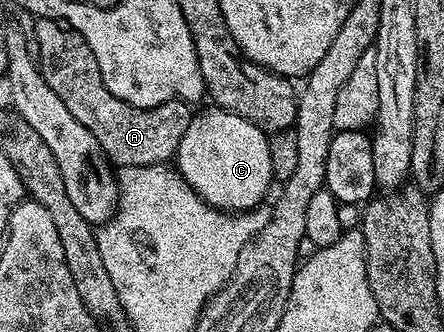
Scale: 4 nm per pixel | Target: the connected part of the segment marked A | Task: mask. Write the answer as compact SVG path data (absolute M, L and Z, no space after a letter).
M47 17L37 18L34 26L36 44L39 45L37 62L42 71L42 78L48 83L48 87L52 87L52 91L56 91L56 95L60 95L64 107L68 107L68 111L72 111L72 115L76 115L76 119L80 119L80 123L84 123L84 127L88 127L88 131L96 135L100 147L106 152L106 158L111 163L118 167L160 165L169 162L177 154L180 139L184 139L184 131L188 131L188 123L192 116L191 106L187 102L175 99L168 103L160 103L151 109L132 107L116 99L116 95L112 95L112 91L104 87L98 64L92 55L92 47L88 47L86 40L76 30L67 27L61 20L53 21Z

